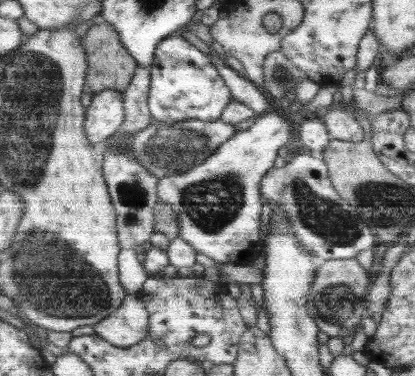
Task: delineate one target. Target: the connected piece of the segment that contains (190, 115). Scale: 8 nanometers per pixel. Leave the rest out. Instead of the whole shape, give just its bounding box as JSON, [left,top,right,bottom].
[147,34,233,123]

